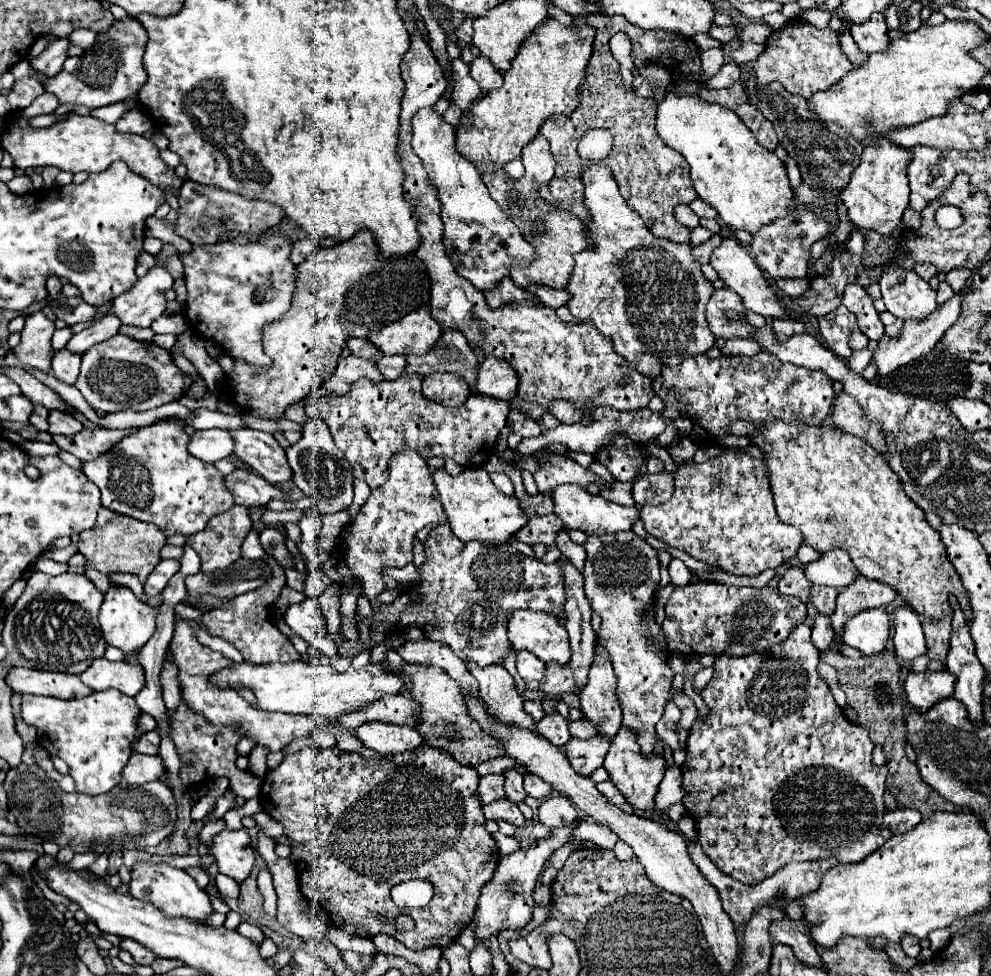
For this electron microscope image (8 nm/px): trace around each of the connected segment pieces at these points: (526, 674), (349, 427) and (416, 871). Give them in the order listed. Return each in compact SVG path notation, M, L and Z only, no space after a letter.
M528 651L518 653L516 667L518 667L518 675L522 679L534 679L534 681L540 681L544 677L544 669L546 669L544 663L536 655L532 655Z
M405 375L393 381L374 383L370 379L358 379L352 383L352 389L346 395L324 395L324 397L307 398L304 402L305 414L308 418L322 417L332 433L336 447L346 455L346 461L352 465L352 475L370 485L370 489L380 487L388 477L388 457L396 453L396 449L420 449L424 457L450 457L460 467L480 467L484 459L488 459L494 451L500 429L508 421L510 403L492 399L488 395L471 394L466 403L458 408L446 408L434 401L428 401L421 392L424 376Z
M428 745L382 761L364 759L338 747L308 747L284 757L276 769L266 773L260 805L284 825L286 837L306 847L302 859L292 861L298 871L300 891L311 903L322 907L334 925L346 933L352 933L352 927L384 927L378 913L400 913L400 907L390 899L390 889L408 879L424 879L434 886L434 896L427 907L414 909L420 921L420 949L444 949L474 919L480 889L492 879L500 859L496 841L484 829L486 819L476 793L478 779L476 769L468 769Z

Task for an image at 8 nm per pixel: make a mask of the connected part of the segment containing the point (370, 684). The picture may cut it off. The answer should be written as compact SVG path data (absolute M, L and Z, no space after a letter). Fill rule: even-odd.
M244 661L244 663L234 663L222 671L212 673L208 681L220 689L248 687L256 695L258 707L266 711L306 713L306 715L310 713L310 715L324 715L324 717L338 717L344 711L352 711L366 703L378 701L386 693L396 695L402 689L402 681L396 675L372 663L360 669L350 667L348 671L338 673L330 665L320 665L320 663L292 661L292 663L256 665L256 663Z

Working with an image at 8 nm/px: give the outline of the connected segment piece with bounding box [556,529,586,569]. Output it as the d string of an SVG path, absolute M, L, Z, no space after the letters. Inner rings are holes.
M562 529L562 531L558 533L558 537L556 537L556 547L564 553L564 557L568 557L568 559L576 565L576 569L582 569L584 559L586 559L586 551L584 551L582 545L578 545L578 543L574 543L574 541L570 539L568 529Z

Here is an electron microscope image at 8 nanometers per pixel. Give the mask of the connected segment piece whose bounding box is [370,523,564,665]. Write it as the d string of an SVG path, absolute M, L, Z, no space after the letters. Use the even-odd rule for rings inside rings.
M448 523L438 525L430 531L426 539L426 561L420 567L420 583L412 587L406 595L400 595L394 603L380 605L378 611L374 611L374 623L370 627L372 631L372 645L378 645L386 639L390 631L404 629L408 625L420 625L420 629L426 633L432 641L446 643L462 661L474 661L478 665L490 665L490 663L502 663L504 655L510 647L510 641L506 637L506 623L512 609L534 609L534 611L546 611L546 613L560 613L564 607L564 583L560 565L544 565L538 559L530 559L522 553L508 553L508 543L500 545L486 545L480 541L464 543L460 541ZM494 553L498 561L494 565L488 565L488 557L494 559Z

